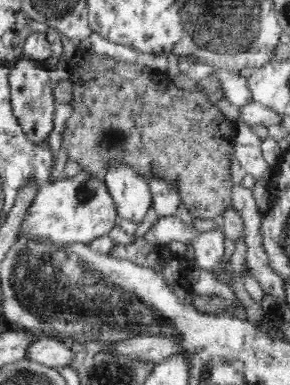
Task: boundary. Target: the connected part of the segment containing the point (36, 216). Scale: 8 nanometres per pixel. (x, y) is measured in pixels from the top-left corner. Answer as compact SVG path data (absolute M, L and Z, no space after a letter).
M83 170L73 177L39 186L16 237L25 238L25 242L51 242L58 246L89 244L97 237L108 235L116 225L117 217L102 177Z

